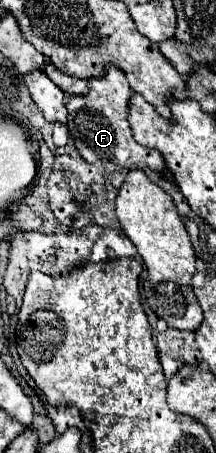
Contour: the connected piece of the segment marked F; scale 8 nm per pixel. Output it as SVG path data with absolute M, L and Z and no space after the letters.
M109 66L107 74L103 78L91 78L89 80L89 92L85 96L71 96L67 98L67 126L71 132L71 138L75 142L75 148L93 166L99 166L103 174L113 174L119 172L119 168L129 168L135 162L145 162L153 172L165 172L167 166L163 162L163 156L153 150L145 148L135 142L129 122L127 122L127 110L131 104L131 86L125 78L125 74Z

